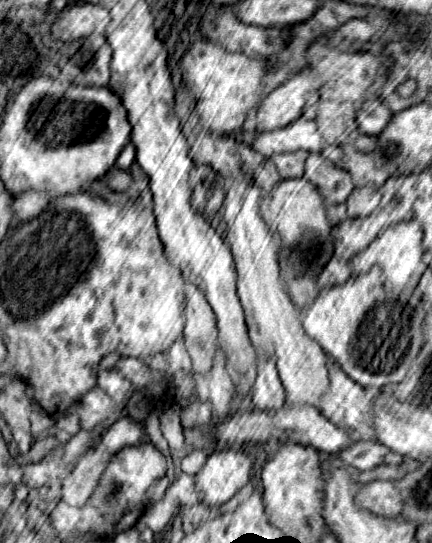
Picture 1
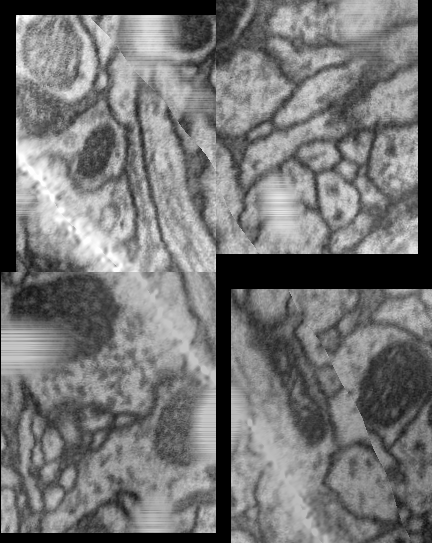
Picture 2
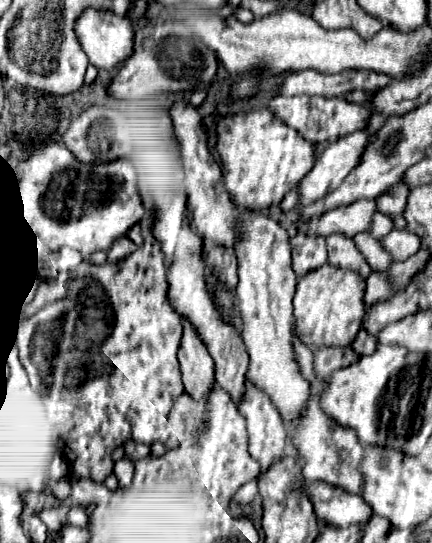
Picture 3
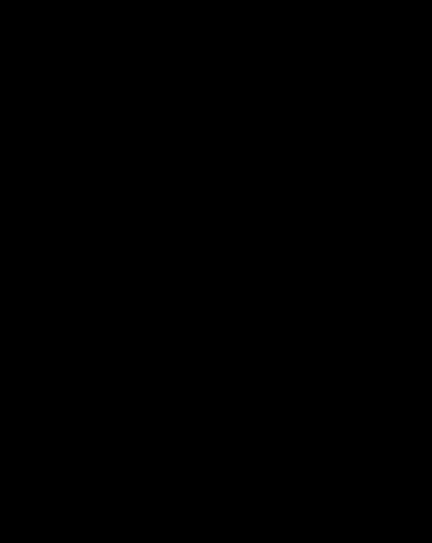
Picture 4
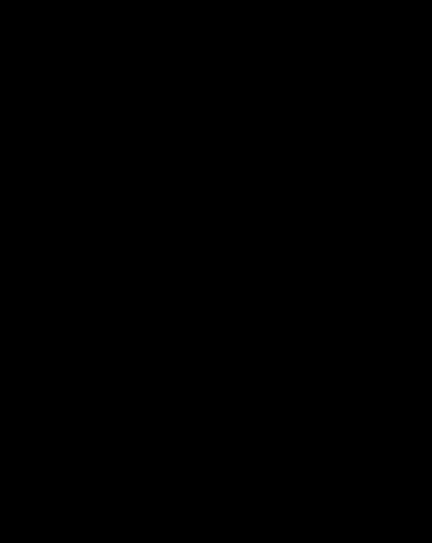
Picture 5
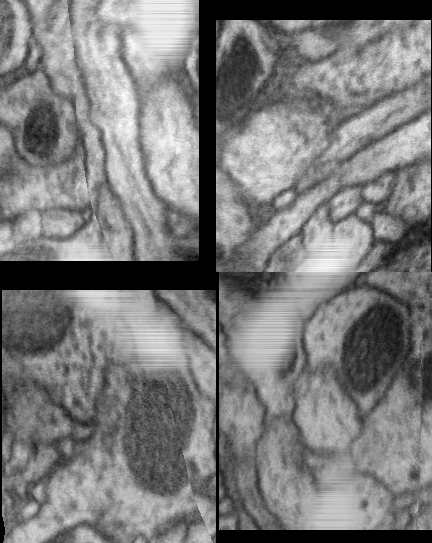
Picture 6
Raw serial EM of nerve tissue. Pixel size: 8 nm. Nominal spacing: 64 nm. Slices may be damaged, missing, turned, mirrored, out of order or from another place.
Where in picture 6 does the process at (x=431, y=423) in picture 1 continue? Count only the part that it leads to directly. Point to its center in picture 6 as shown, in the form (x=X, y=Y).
(x=326, y=417)

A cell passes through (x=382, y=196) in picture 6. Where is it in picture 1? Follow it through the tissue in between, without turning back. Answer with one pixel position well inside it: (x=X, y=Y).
(x=373, y=116)

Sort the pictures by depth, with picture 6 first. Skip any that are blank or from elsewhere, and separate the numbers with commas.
6, 2, 3, 1

